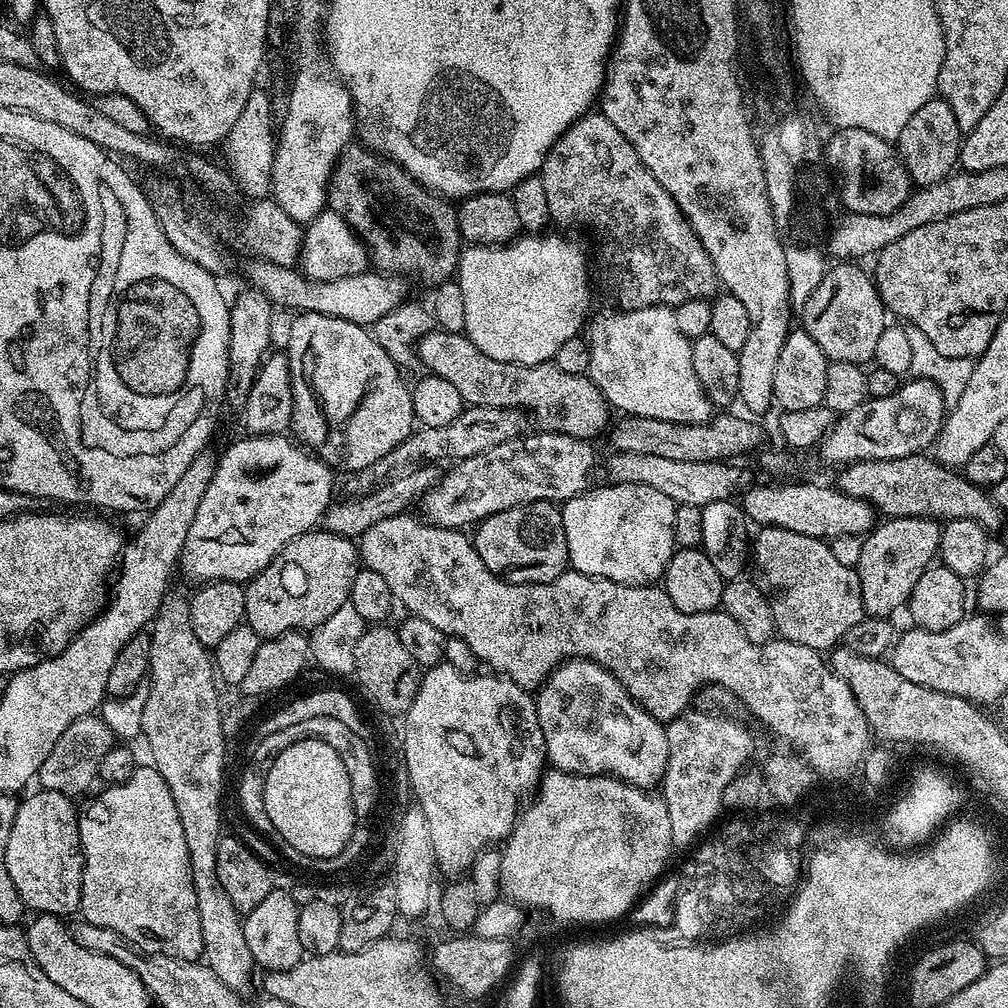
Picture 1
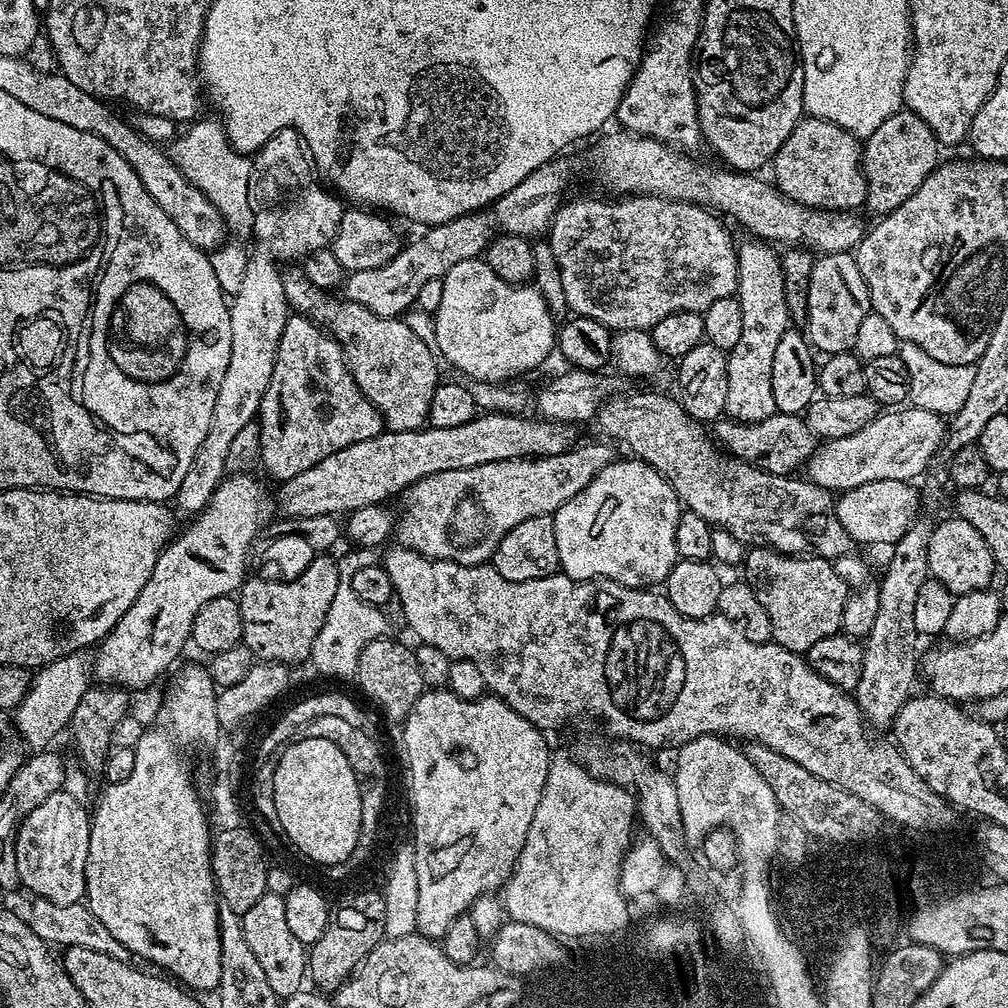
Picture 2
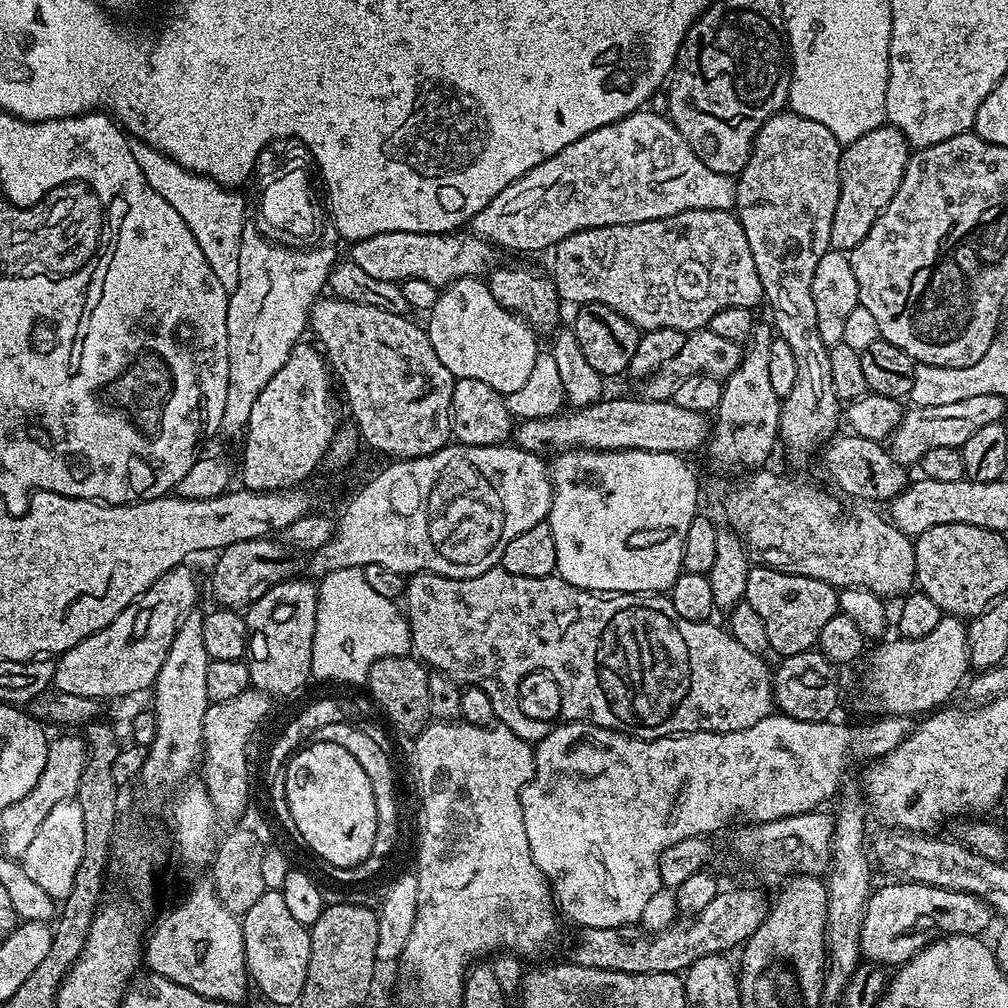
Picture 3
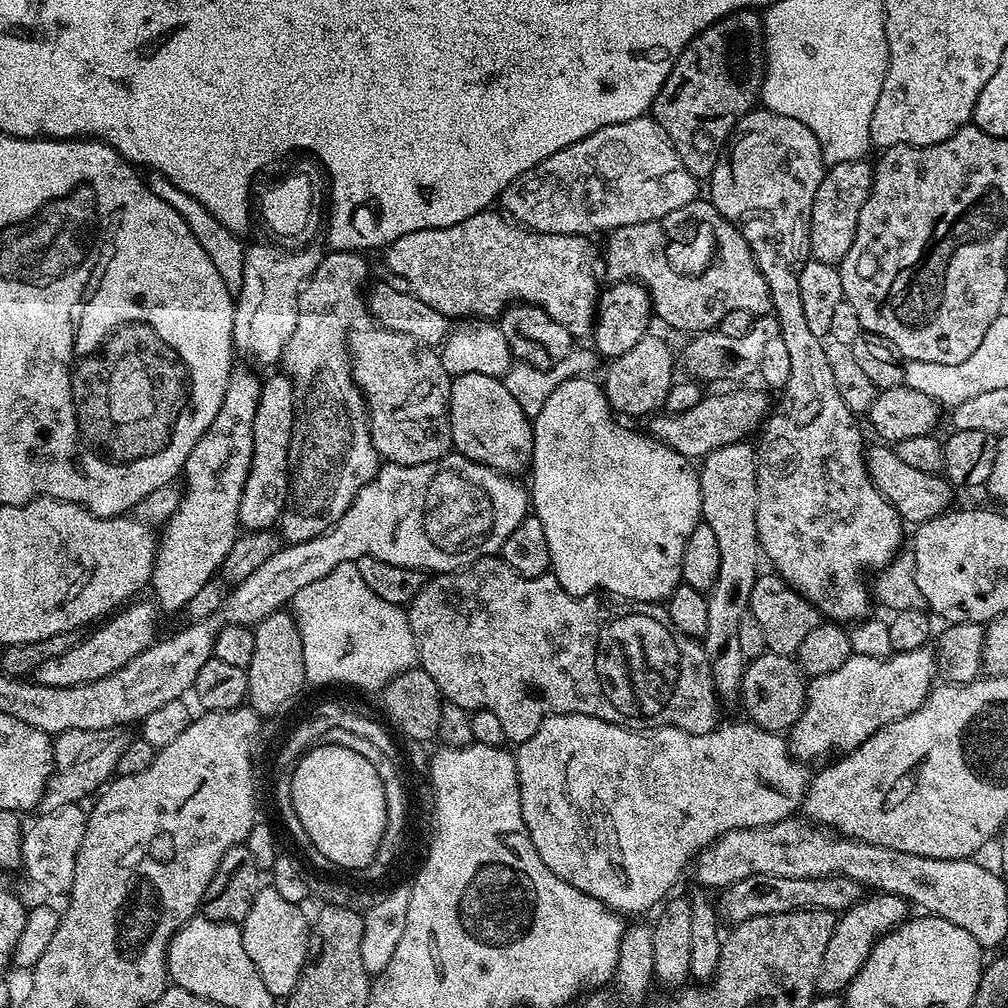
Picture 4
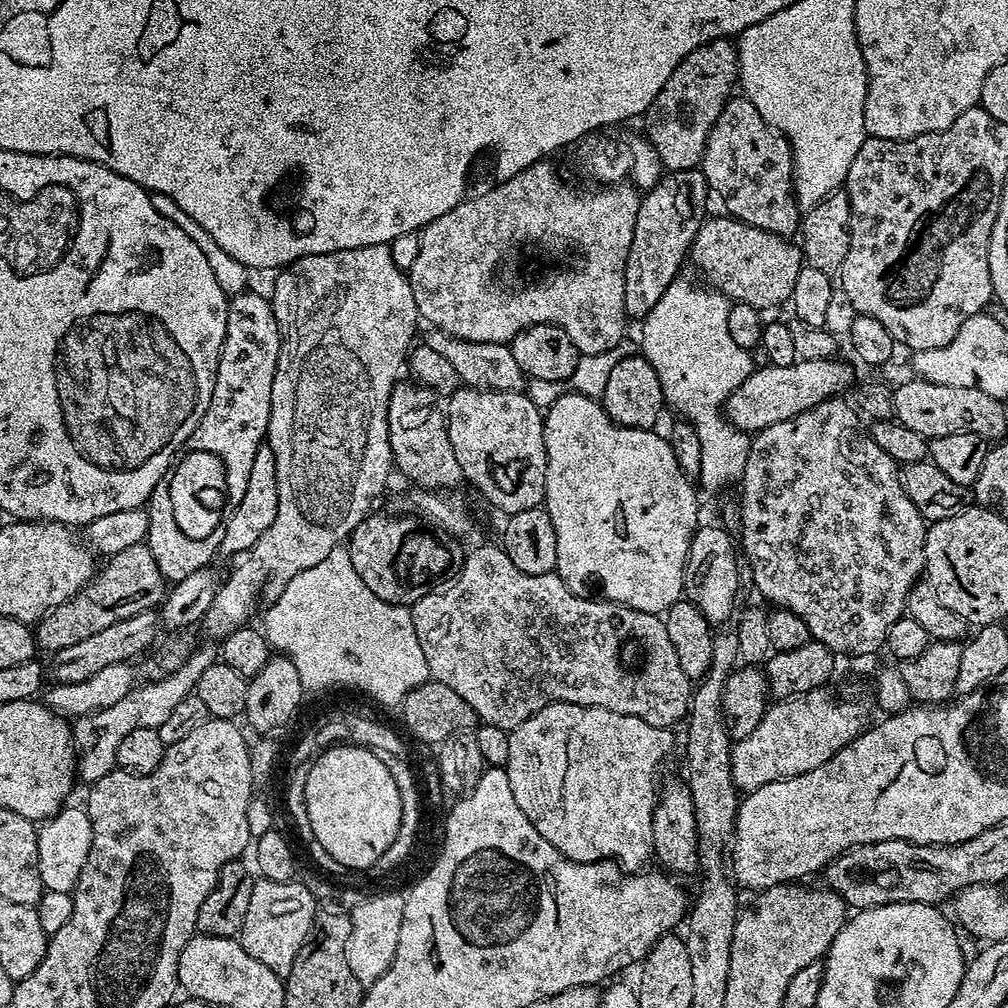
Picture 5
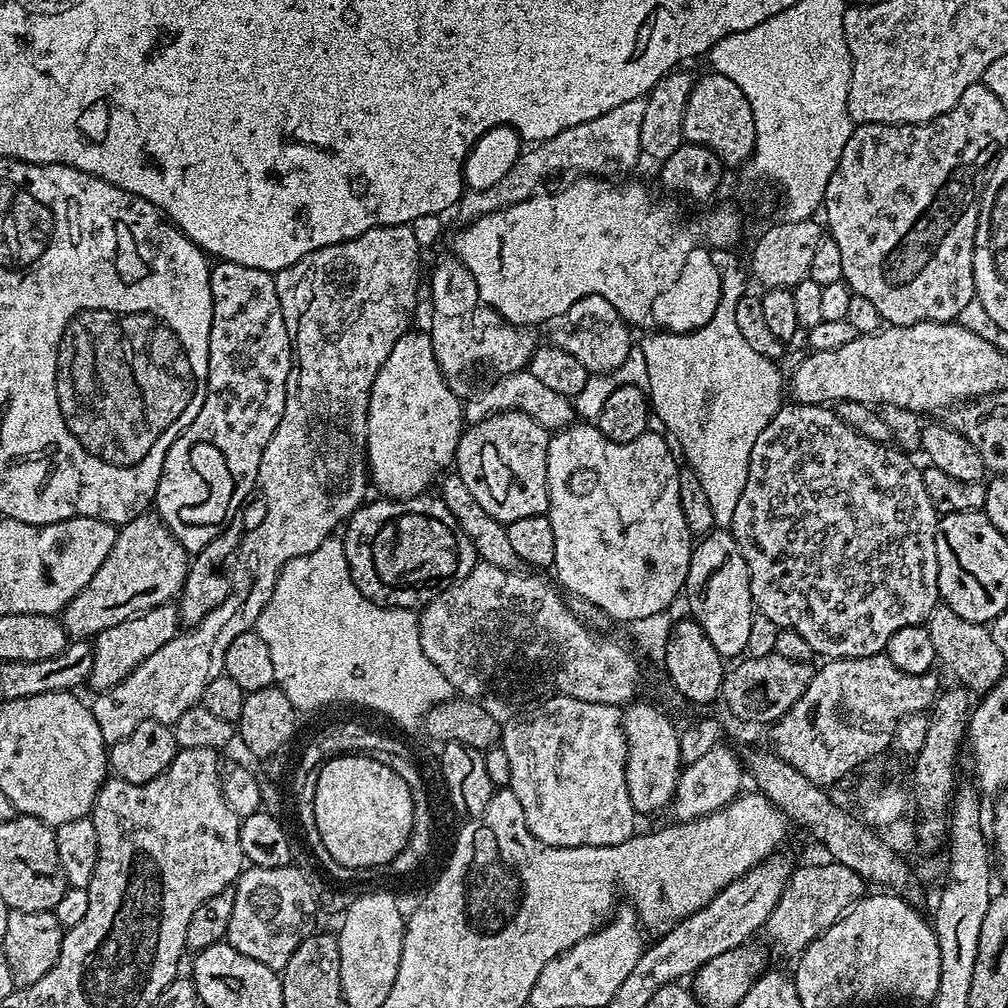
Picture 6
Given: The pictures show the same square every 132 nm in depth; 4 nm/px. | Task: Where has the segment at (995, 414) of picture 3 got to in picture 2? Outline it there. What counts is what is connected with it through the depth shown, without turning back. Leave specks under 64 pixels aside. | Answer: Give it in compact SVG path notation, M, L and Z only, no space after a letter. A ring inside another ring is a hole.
M911 406L884 410L874 418L874 422L870 422L870 426L862 426L862 430L858 430L858 434L849 434L846 438L821 443L815 454L808 459L806 465L808 473L806 473L806 476L811 483L817 484L819 488L826 488L833 494L849 492L851 488L857 488L866 482L882 482L883 480L912 482L915 481L915 476L916 479L923 477L930 458L934 458L934 454L944 443L945 435L945 421L930 410L922 410Z

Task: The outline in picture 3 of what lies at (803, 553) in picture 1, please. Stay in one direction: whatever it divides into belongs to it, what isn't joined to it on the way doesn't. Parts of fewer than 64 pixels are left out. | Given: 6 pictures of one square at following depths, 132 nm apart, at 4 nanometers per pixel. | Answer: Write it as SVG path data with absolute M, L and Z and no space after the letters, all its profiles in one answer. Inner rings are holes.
M775 566L749 567L744 600L762 618L768 647L780 658L815 649L822 626L838 615L838 592L831 584L818 578L795 576Z

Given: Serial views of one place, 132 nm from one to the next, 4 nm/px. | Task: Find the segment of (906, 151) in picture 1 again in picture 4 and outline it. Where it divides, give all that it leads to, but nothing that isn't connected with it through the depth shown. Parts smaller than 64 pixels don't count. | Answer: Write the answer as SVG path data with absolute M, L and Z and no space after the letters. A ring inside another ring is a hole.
M867 159L851 160L831 165L825 171L822 186L818 186L818 194L814 194L814 210L810 214L811 259L838 266L846 258L846 254L854 242L854 234L858 230L858 214L862 214L862 206L866 202L866 198L870 198L874 168L871 163L868 163Z

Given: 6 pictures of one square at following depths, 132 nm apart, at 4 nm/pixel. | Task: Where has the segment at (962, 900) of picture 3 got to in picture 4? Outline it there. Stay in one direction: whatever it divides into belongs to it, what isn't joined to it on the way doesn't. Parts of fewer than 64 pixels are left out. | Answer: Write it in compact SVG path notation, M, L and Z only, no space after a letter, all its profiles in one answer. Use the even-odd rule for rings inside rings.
M872 894L861 898L837 919L834 934L830 934L830 946L826 946L826 954L822 958L822 966L816 979L817 993L834 996L843 993L848 983L858 974L858 970L871 954L872 947L880 937L894 932L905 920L909 919L909 901L900 896Z

